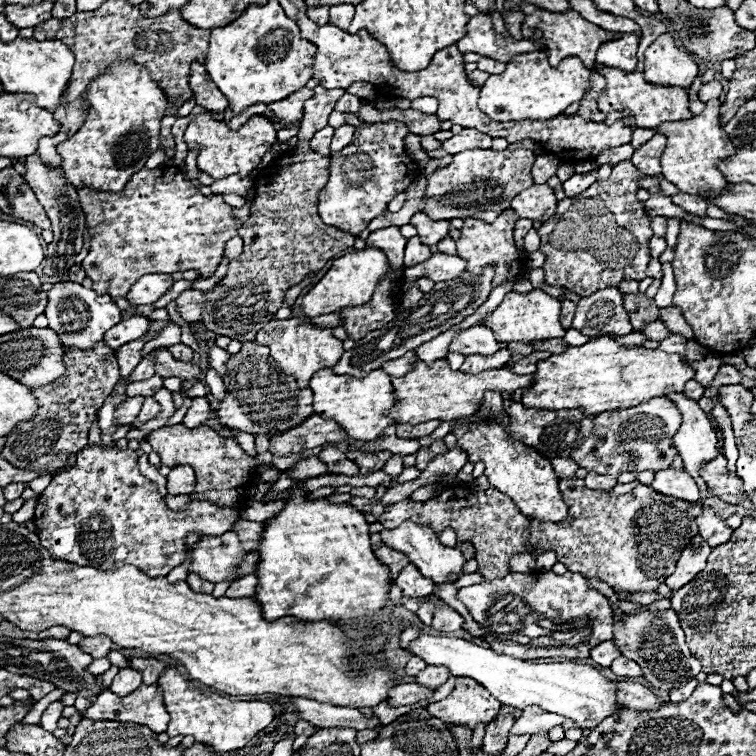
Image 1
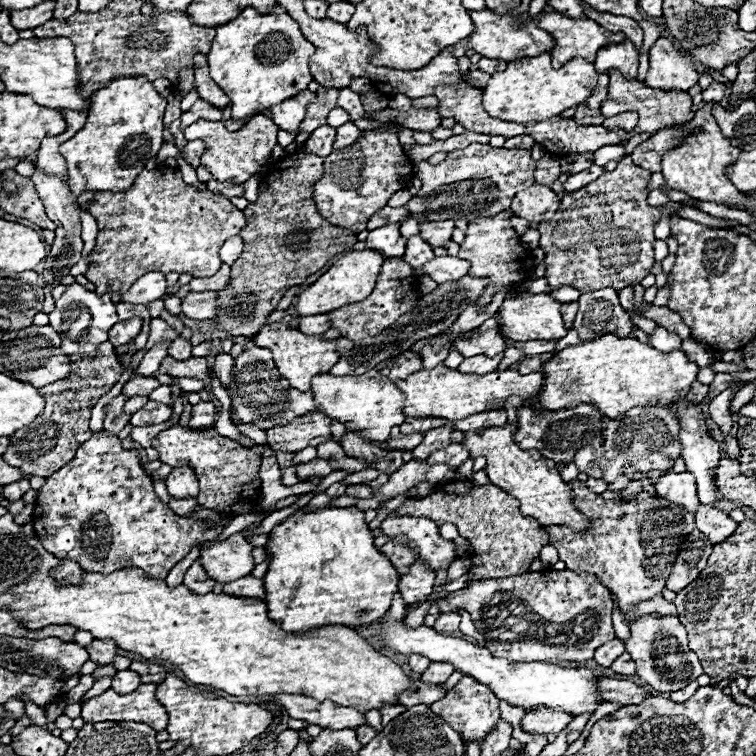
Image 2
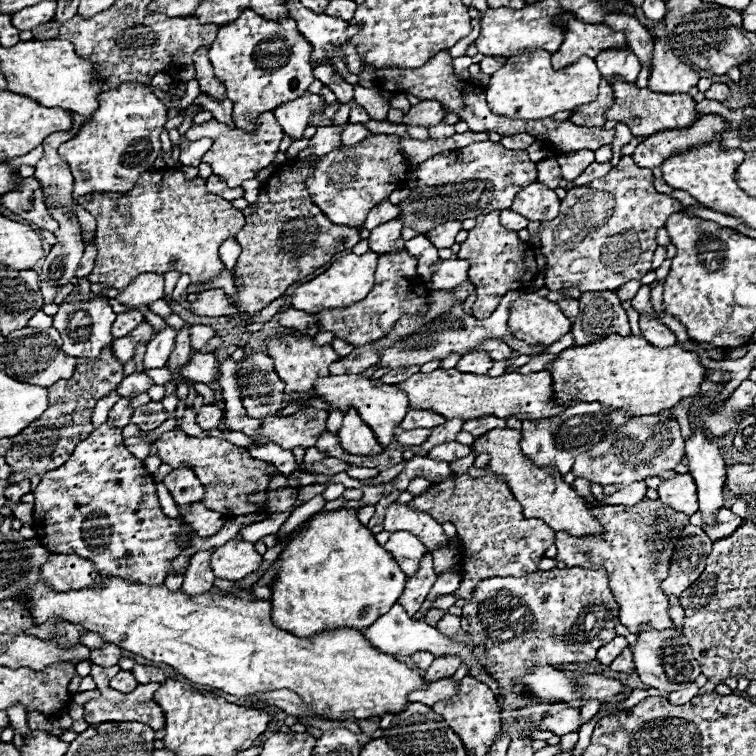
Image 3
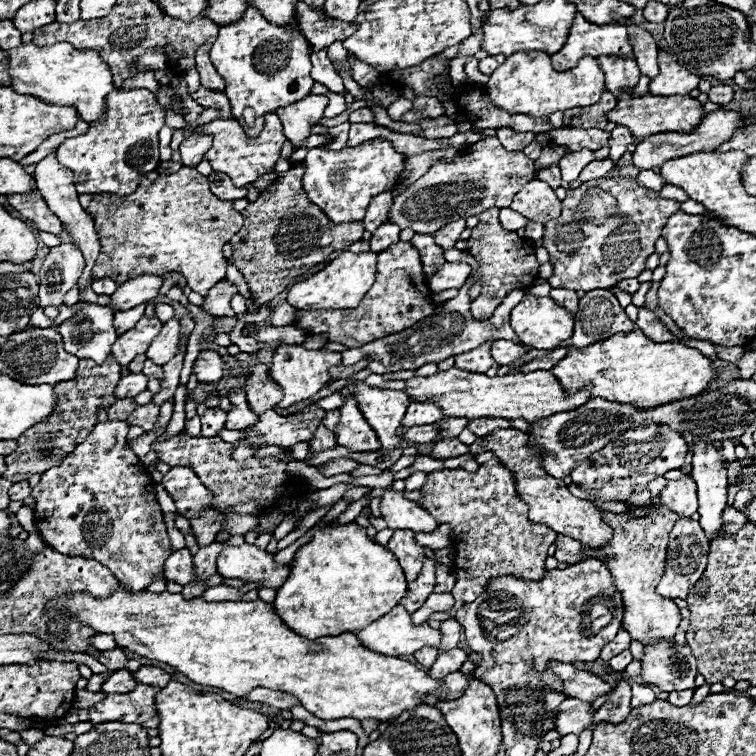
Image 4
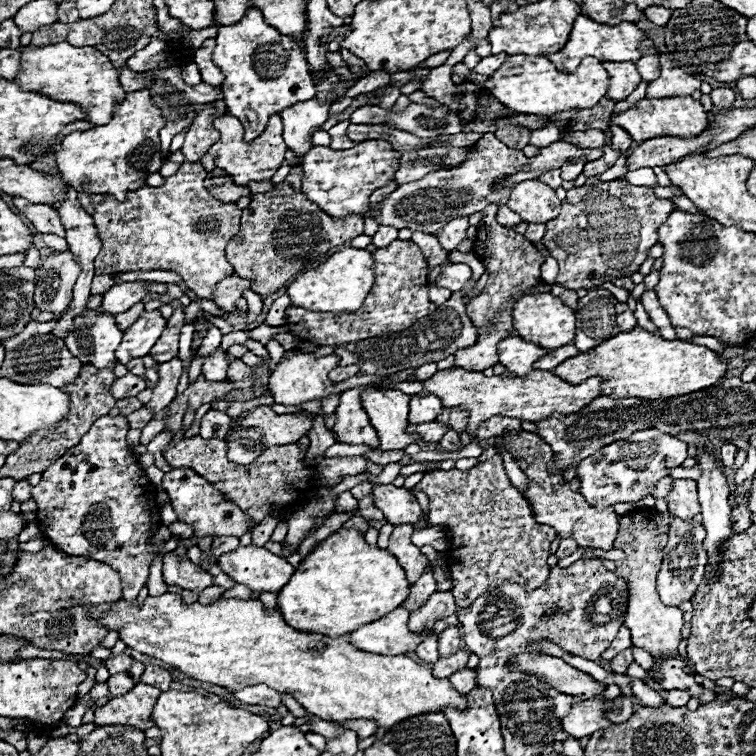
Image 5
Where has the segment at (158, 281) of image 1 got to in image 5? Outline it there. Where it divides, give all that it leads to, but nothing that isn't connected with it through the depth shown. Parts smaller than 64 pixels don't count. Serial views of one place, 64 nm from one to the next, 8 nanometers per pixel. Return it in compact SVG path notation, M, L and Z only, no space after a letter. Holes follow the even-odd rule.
M136 280L136 282L122 282L112 286L106 294L104 294L104 302L100 306L100 312L104 314L120 314L126 312L128 308L132 308L134 304L138 304L140 300L144 300L144 296L148 296L148 288L144 280Z

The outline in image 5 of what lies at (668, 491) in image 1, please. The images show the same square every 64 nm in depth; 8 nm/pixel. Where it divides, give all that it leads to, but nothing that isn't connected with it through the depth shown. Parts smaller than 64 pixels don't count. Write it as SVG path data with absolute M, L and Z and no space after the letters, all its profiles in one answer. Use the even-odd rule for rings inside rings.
M674 480L672 490L666 494L664 500L676 518L692 520L696 514L700 514L694 480Z

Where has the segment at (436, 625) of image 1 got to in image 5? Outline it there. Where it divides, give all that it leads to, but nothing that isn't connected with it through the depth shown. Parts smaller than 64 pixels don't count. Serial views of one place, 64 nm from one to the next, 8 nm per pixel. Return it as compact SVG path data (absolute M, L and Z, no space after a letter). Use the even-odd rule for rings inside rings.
M450 624L442 634L438 634L438 644L440 644L440 656L450 656L460 648L460 630L458 626Z

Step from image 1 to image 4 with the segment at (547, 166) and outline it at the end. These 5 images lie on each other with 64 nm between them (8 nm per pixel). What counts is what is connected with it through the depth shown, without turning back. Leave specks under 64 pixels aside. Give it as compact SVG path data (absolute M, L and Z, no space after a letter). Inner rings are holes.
M554 166L554 168L542 168L538 174L536 174L538 180L546 180L546 184L550 184L550 188L558 188L560 186L560 168Z

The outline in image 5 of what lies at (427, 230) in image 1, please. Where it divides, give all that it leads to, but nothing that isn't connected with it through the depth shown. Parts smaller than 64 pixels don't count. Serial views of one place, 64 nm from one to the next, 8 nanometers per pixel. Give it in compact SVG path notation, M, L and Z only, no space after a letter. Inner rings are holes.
M460 216L452 222L448 222L444 228L440 228L436 232L438 240L440 240L440 246L444 250L454 250L462 240L466 240L466 230L468 230L468 218L466 216Z

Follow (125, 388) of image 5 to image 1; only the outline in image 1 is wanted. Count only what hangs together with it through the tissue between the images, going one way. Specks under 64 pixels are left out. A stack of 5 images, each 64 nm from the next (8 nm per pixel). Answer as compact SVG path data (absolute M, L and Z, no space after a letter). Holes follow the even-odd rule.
M152 376L148 380L140 380L126 386L126 396L154 396L162 388L162 376Z

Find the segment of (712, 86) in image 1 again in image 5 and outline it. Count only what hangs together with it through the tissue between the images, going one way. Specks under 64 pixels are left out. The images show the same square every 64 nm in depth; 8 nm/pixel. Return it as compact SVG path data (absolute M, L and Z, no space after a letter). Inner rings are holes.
M714 88L714 90L710 92L710 98L712 98L712 104L714 104L716 108L726 110L726 108L732 106L736 94L734 94L732 88Z

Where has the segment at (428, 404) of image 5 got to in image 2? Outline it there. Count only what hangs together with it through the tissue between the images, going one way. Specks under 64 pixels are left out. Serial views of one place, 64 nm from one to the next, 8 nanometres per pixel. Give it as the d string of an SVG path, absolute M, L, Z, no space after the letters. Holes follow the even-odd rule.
M406 418L404 424L400 426L402 434L410 434L410 432L428 432L430 428L440 428L442 424L446 424L446 420L442 418Z

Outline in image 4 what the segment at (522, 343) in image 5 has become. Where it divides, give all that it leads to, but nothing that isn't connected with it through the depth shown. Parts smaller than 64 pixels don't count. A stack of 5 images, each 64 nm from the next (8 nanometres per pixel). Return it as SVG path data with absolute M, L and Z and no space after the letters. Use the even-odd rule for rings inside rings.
M494 340L492 348L490 348L494 360L502 366L508 366L510 362L514 362L516 358L522 358L528 354L528 348L522 348L510 340Z

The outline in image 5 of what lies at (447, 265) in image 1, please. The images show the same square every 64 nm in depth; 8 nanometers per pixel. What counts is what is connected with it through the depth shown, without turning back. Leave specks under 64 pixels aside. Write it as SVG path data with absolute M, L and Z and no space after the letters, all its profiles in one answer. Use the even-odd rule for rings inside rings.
M448 264L438 274L436 286L438 288L448 288L448 290L456 292L456 290L460 290L470 280L470 276L472 276L472 272L470 272L468 264Z

